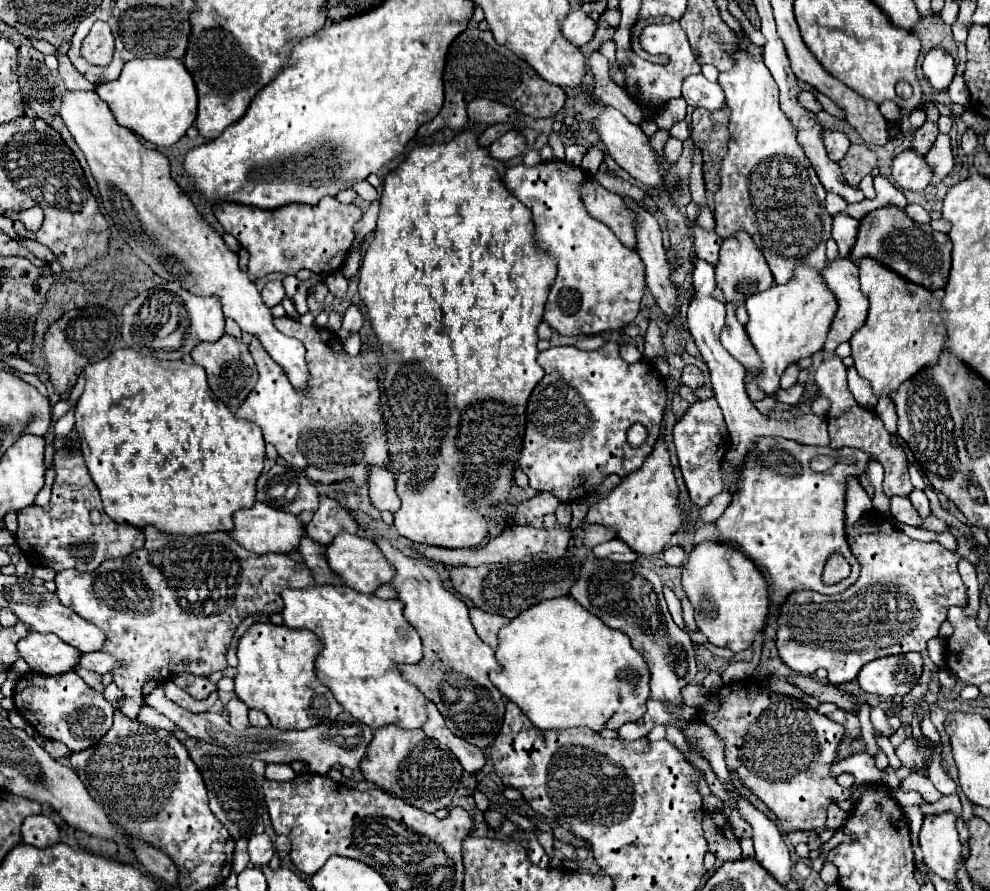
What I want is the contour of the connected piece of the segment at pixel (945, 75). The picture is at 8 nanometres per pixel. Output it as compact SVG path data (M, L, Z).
M931 48L923 58L923 72L935 90L943 90L955 76L955 60L943 48Z

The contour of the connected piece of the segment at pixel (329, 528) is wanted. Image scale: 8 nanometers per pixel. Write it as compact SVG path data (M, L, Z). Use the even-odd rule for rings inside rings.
M321 496L321 506L315 512L313 520L307 524L307 536L323 546L331 544L333 538L341 532L357 534L357 530L359 524L351 516L351 512L329 496Z

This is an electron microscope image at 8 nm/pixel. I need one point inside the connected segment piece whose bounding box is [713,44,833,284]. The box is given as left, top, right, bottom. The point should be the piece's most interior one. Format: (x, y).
(768, 188)

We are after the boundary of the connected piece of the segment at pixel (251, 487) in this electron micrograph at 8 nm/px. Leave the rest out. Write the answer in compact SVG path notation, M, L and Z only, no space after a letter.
M125 348L125 350L117 350L113 354L109 354L109 358L87 366L83 370L83 374L87 376L87 384L85 390L77 402L77 412L75 412L75 428L79 432L81 438L81 452L83 458L87 462L87 468L91 472L91 478L95 480L99 492L101 492L101 500L103 500L103 510L105 514L115 520L117 524L129 524L135 528L145 528L145 526L157 526L159 532L165 534L185 534L185 536L193 536L193 534L207 534L207 532L231 532L233 530L233 514L237 510L243 508L251 508L257 500L255 500L255 484L257 478L263 472L263 460L265 460L265 442L263 442L263 434L261 428L253 422L247 420L237 420L233 416L233 412L223 404L217 402L217 398L213 398L213 392L209 390L207 384L207 376L205 370L201 370L201 366L197 364L185 364L185 362L163 362L151 356L141 356L139 352Z

